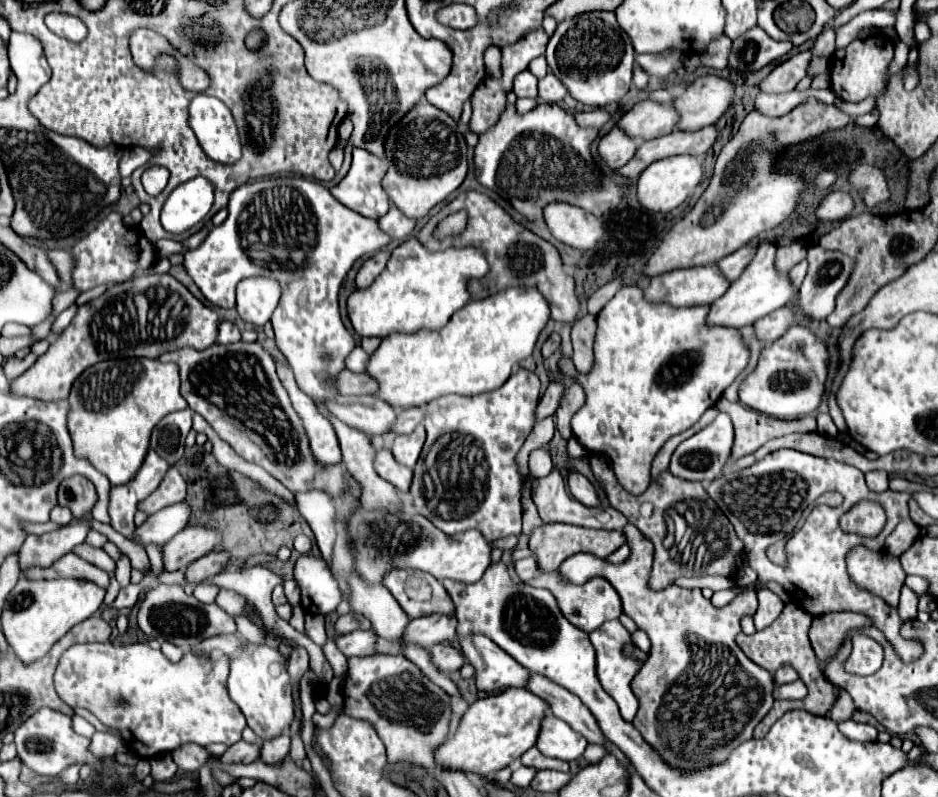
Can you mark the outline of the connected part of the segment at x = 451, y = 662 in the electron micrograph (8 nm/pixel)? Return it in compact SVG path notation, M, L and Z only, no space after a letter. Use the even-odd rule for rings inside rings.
M435 645L431 649L431 655L433 655L435 667L441 671L447 671L447 673L459 671L465 663L465 655L451 645Z

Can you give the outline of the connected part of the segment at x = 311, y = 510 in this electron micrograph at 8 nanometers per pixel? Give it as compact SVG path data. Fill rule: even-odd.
M311 489L305 493L295 493L297 509L309 523L311 531L315 533L317 545L321 549L323 559L333 569L333 543L335 543L335 505L337 501L319 489Z

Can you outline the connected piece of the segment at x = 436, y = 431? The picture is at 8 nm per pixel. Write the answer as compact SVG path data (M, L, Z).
M519 369L503 383L503 387L483 395L445 395L425 407L427 441L415 465L411 497L419 515L425 515L443 533L461 533L479 529L491 541L507 535L521 535L521 491L525 475L517 465L517 453L535 425L535 407L539 405L539 377L531 371Z

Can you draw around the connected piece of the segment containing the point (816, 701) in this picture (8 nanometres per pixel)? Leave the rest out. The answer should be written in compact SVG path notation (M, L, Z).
M787 603L785 609L783 609L783 613L775 619L773 625L769 625L769 627L763 629L763 631L757 631L757 633L753 633L753 635L743 635L743 633L741 633L741 635L737 637L739 647L743 649L743 653L745 653L753 663L757 663L759 667L763 667L763 669L767 669L767 671L777 671L779 667L791 665L791 667L799 673L801 681L803 681L803 683L807 685L807 689L809 689L807 697L801 699L801 701L775 701L773 709L771 709L771 711L763 717L763 721L755 727L755 735L753 735L755 739L765 737L767 731L771 729L771 725L773 725L779 717L783 717L789 709L807 709L807 711L813 713L813 715L827 715L829 709L831 709L831 705L833 705L833 701L835 701L835 687L833 687L829 681L825 681L825 677L819 673L817 659L815 659L815 653L813 653L811 643L809 643L809 637L807 637L807 631L809 631L809 627L811 627L811 619L813 619L813 617L807 615L807 611L803 611L803 607L797 607L797 603Z

